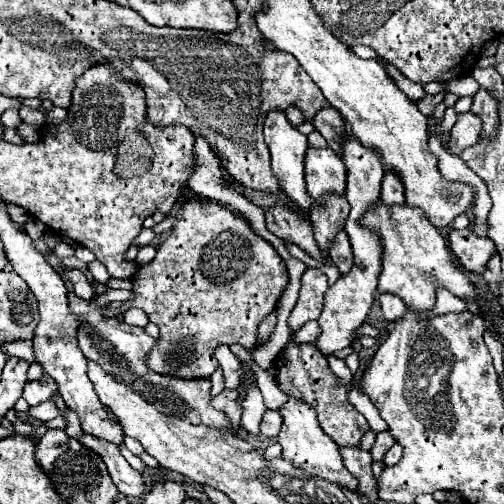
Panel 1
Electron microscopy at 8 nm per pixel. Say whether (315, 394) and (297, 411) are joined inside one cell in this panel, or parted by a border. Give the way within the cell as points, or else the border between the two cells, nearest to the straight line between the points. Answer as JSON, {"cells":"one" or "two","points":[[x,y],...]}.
{"cells":"two","points":[[288,394],[302,398],[302,400],[305,400],[305,402],[308,402],[308,404],[311,404],[316,409],[320,428],[339,447]]}

